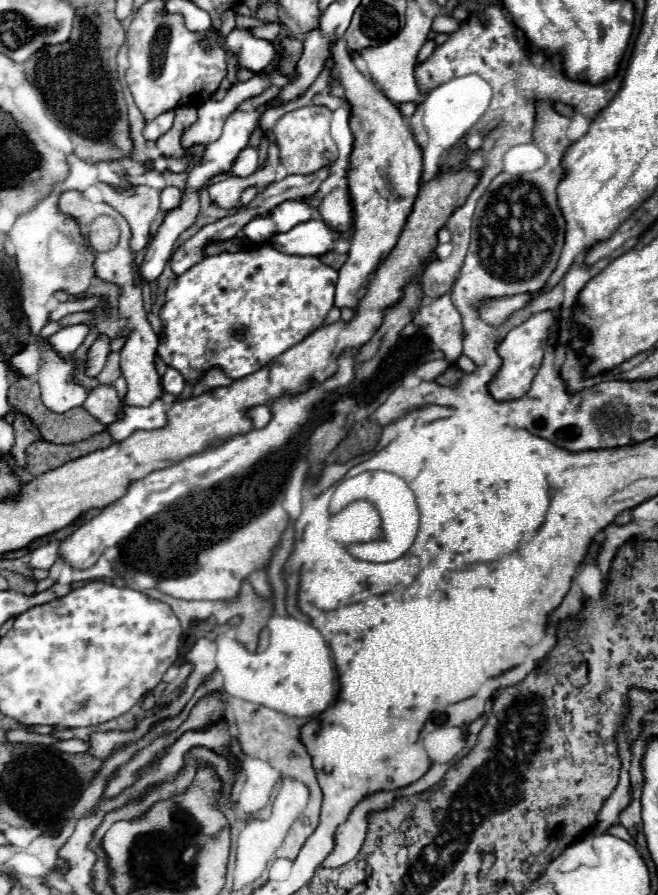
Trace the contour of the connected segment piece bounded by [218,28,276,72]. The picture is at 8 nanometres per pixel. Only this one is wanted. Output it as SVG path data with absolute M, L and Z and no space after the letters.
M236 28L228 38L218 34L220 44L238 56L238 66L250 68L254 72L264 70L274 58L276 50L268 40L258 40L250 34L250 30Z

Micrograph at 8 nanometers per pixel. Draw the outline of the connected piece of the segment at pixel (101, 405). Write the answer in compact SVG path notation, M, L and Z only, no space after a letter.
M96 386L92 390L88 390L84 408L98 418L102 424L110 426L112 422L116 422L116 414L120 408L120 398L114 390L114 386Z

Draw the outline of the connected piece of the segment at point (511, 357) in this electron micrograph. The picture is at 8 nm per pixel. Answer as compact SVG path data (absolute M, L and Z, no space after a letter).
M538 312L530 316L530 320L522 322L518 328L512 328L506 334L506 338L498 344L496 352L502 358L502 366L488 384L490 396L494 400L498 402L516 400L516 398L522 398L530 390L532 378L536 376L544 358L544 350L548 348L548 332L552 332L552 326L558 322L558 318L560 318L558 312Z

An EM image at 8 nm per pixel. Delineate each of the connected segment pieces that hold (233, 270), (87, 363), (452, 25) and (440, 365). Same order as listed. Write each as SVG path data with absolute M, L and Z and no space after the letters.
M272 246L204 258L178 276L166 290L166 302L160 308L162 332L158 338L158 356L166 366L176 368L190 384L196 384L212 366L220 366L226 376L234 380L244 378L302 342L324 322L334 306L336 280L338 272L322 264L318 256L290 256Z
M98 334L92 346L86 352L84 358L84 374L86 376L98 376L106 364L106 358L110 354L110 338L106 334Z
M440 15L437 16L432 24L432 30L436 33L450 34L460 28L460 22L451 16Z
M446 358L424 362L424 364L416 370L416 376L418 376L420 380L436 380L436 378L448 368L448 364L450 364L450 362L448 362Z

